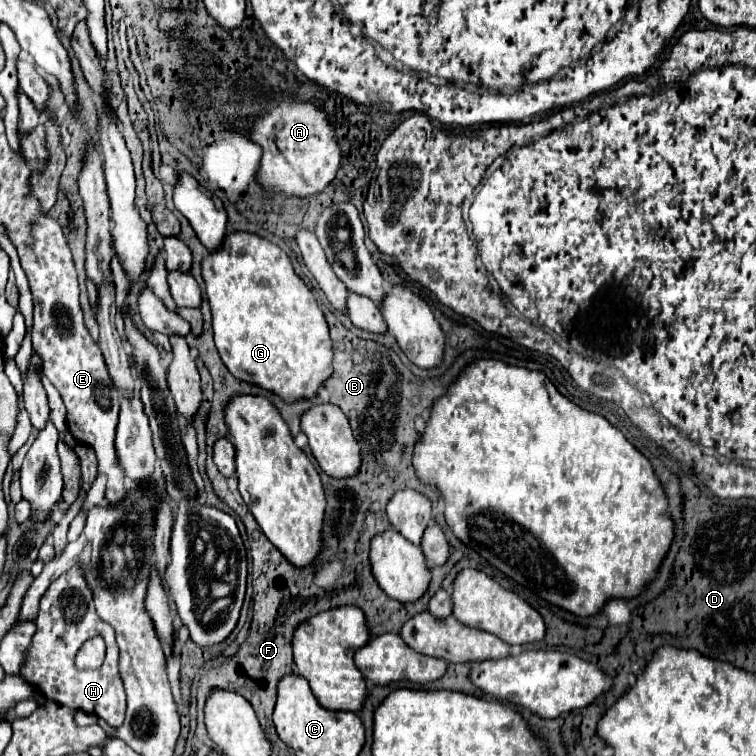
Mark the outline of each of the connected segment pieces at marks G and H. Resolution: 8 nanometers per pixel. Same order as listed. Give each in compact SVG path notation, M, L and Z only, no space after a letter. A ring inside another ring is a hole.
M231 232L223 240L221 250L203 260L203 280L207 284L207 300L213 314L215 344L227 370L237 380L257 384L263 390L281 396L287 404L301 398L313 398L333 374L333 346L327 320L309 288L293 272L289 256L265 238L247 232Z
M71 568L51 584L41 600L35 624L37 632L33 636L27 662L21 668L21 676L31 682L35 690L43 692L45 698L73 710L95 714L109 726L119 728L125 716L125 688L117 674L119 648L115 644L115 630L97 616L93 596L85 584L81 568ZM93 636L103 636L107 644L105 662L97 670L79 670L75 666L75 654Z

